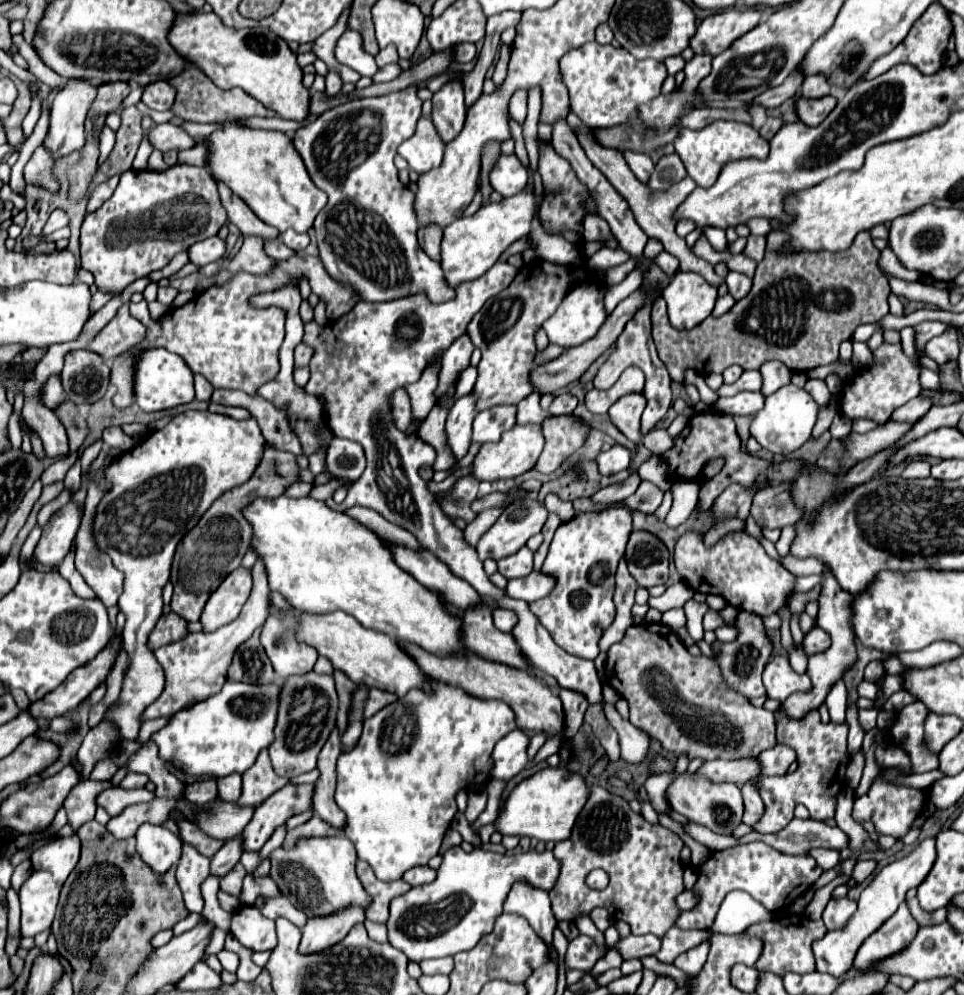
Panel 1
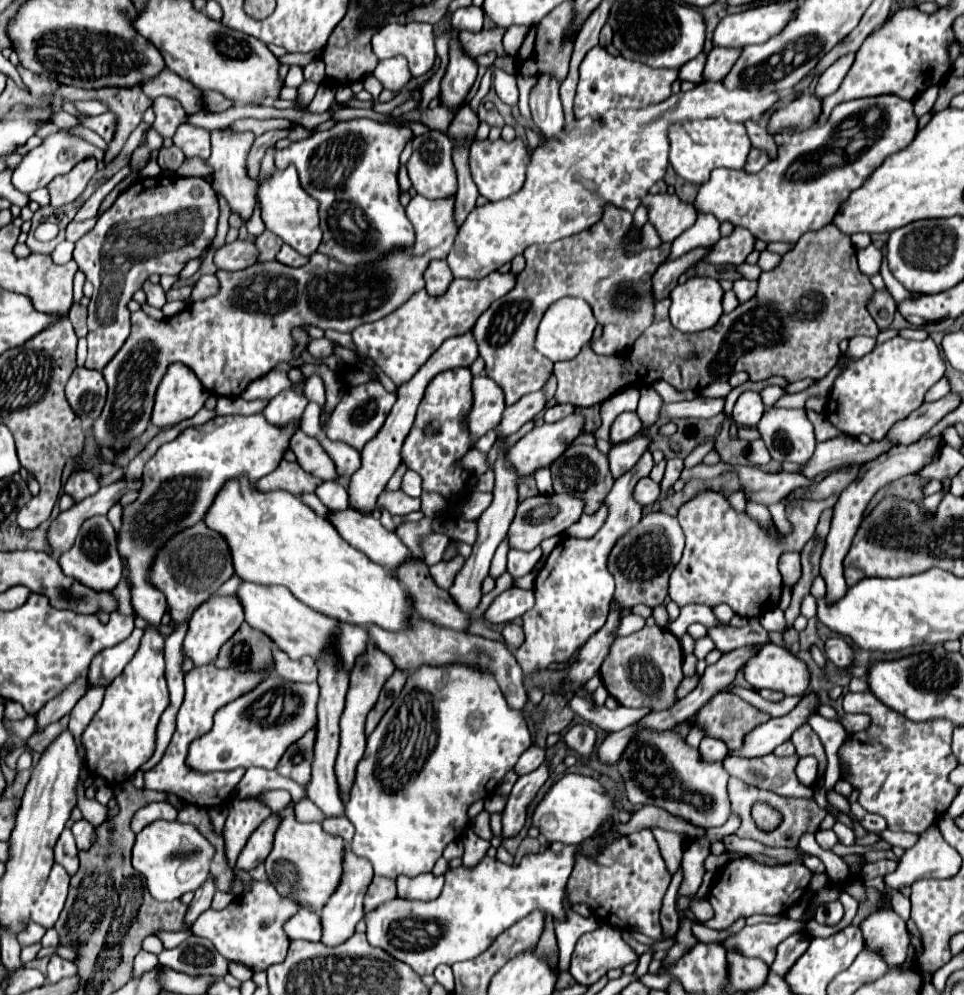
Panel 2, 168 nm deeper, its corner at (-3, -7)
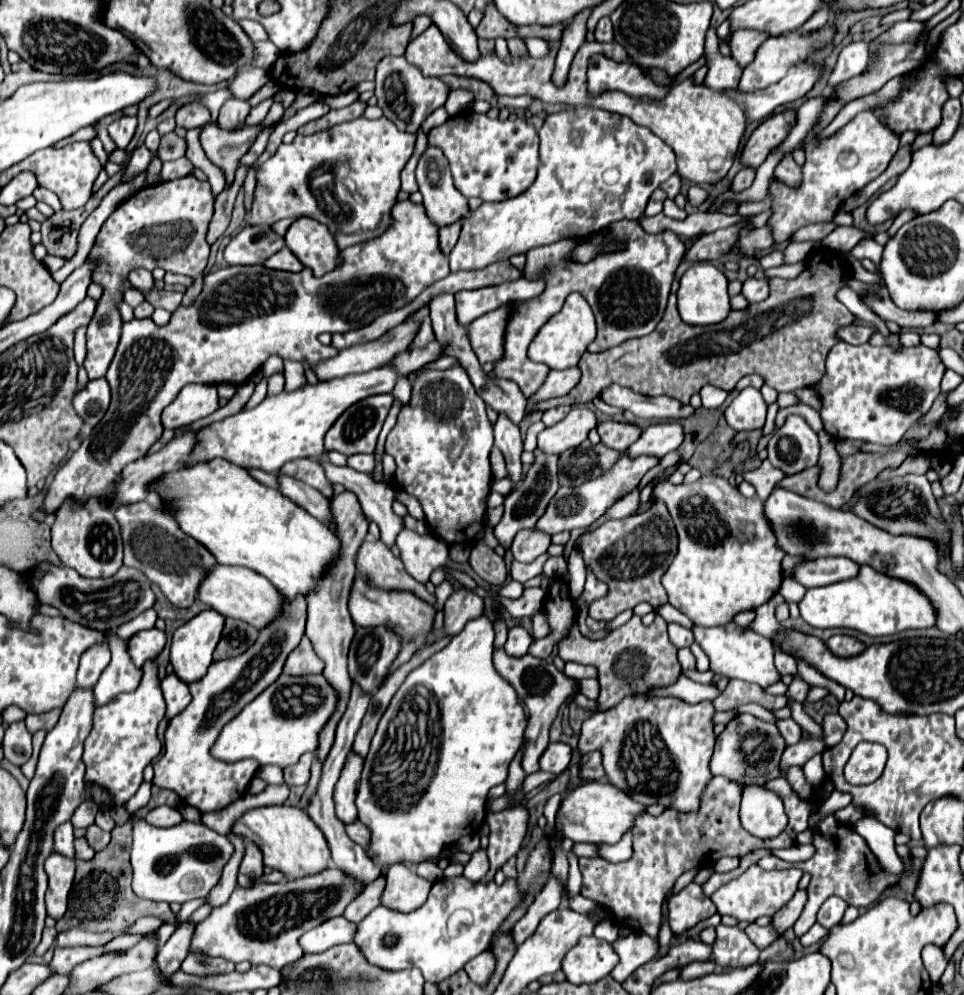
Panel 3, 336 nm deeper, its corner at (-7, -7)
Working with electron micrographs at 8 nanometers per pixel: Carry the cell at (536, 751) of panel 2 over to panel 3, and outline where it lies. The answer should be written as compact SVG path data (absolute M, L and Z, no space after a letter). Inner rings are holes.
M562 742L548 744L548 748L540 756L540 770L560 774L568 766L570 758L572 758L572 748L568 744L562 744Z

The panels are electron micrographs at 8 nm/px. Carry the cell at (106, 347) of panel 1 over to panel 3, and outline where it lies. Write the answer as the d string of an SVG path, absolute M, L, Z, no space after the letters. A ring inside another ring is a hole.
M184 176L170 182L156 182L140 188L128 200L120 202L110 218L102 224L92 252L88 258L100 258L100 266L96 266L96 274L92 280L104 288L102 298L98 300L96 314L88 324L88 354L84 360L84 368L88 378L102 378L114 358L122 316L118 304L124 300L124 286L128 282L128 274L134 268L164 268L172 274L184 274L194 278L194 286L188 288L183 296L181 306L192 305L202 291L202 276L210 256L210 244L206 240L210 220L214 216L216 196L208 182L202 182L194 176Z

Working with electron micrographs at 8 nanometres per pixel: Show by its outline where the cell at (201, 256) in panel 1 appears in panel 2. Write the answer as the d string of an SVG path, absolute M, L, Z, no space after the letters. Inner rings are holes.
M238 238L230 244L224 244L222 248L216 250L214 256L214 264L220 270L242 270L256 264L256 260L258 260L258 246L256 240L252 238L248 240Z

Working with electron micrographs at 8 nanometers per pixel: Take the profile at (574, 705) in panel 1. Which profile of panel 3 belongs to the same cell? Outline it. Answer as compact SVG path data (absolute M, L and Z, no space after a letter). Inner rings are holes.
M520 802L518 806L506 808L500 814L488 812L486 820L490 824L490 846L486 848L490 858L490 872L480 880L488 882L494 878L496 868L500 868L508 858L512 858L528 832L528 808L526 802Z

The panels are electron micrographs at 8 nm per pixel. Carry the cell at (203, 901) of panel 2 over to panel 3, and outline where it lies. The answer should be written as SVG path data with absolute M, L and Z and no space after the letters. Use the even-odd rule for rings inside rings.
M184 920L178 924L176 932L170 936L170 940L158 950L158 958L156 958L156 966L160 968L162 974L172 974L180 968L182 960L186 958L188 950L190 950L190 940L194 934L194 922Z

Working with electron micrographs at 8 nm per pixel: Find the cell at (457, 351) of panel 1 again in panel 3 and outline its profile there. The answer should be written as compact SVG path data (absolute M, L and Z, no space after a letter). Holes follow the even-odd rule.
M458 364L452 366L452 368L448 368L448 370L428 370L428 372L424 372L422 376L418 376L418 378L414 380L414 384L412 384L412 398L410 398L410 402L400 410L398 422L396 422L396 426L392 428L392 432L388 434L388 438L386 438L386 452L388 452L390 456L394 456L396 466L398 466L394 482L396 482L404 492L408 492L408 494L412 494L412 496L416 496L416 498L420 500L430 530L432 530L434 534L438 534L442 540L446 540L448 544L456 544L456 542L470 544L470 542L474 542L474 540L476 540L476 532L478 532L478 530L482 528L482 524L484 524L486 506L484 506L482 500L488 496L488 492L490 492L490 480L492 480L490 460L488 460L490 450L492 450L492 424L490 424L490 420L488 420L488 416L486 416L486 404L484 404L484 400L476 394L476 390L474 390L474 386L472 386L472 382L470 382L466 370L464 370L462 366L458 366Z

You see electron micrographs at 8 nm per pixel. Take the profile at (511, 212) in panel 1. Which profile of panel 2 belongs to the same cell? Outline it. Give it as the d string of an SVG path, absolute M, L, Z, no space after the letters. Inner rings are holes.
M704 82L690 92L672 94L660 104L618 112L616 118L604 118L592 124L582 124L580 120L564 124L564 130L556 138L544 138L532 150L522 190L506 200L476 206L468 214L446 258L454 278L486 278L532 244L550 244L588 230L602 218L606 204L634 212L650 186L662 180L670 166L670 124L714 116L724 116L730 122L758 122L780 100L780 92L769 85L769 89L735 86L735 90L726 90L722 82Z

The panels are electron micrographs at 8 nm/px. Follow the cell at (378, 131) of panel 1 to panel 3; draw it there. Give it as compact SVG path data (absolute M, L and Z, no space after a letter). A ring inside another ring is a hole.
M384 116L378 120L358 118L312 136L298 134L294 142L282 144L278 152L260 166L256 174L256 196L248 222L274 224L276 220L290 216L314 216L318 222L328 226L340 250L342 246L354 246L378 238L388 226L392 226L392 206L396 204L396 196L400 192L400 172L412 156L414 142L414 134L398 130L396 124Z

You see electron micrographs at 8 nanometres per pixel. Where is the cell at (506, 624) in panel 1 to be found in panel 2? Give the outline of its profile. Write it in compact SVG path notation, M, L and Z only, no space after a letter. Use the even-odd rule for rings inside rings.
M510 622L510 624L504 626L502 636L504 636L504 640L506 640L506 644L508 644L510 648L520 648L522 642L524 642L524 632L522 632L522 628L520 628L518 624L514 624L514 622Z

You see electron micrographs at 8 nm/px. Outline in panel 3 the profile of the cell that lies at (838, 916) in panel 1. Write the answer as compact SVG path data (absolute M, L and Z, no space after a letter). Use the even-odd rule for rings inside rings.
M832 896L832 898L828 898L828 900L822 904L822 908L820 908L820 912L818 912L818 922L820 922L824 928L832 928L832 926L840 924L846 908L848 908L848 904L846 904L842 898Z

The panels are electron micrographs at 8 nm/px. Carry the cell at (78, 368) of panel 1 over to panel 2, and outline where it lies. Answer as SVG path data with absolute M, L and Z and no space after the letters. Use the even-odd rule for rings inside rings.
M76 368L66 384L66 400L76 416L96 420L106 400L104 376L98 370Z

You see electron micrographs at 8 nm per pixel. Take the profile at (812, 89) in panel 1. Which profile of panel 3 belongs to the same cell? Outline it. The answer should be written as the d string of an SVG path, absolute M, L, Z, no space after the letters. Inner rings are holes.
M852 42L844 46L828 78L828 88L836 86L836 82L846 82L856 74L862 74L866 66L868 66L868 42Z

